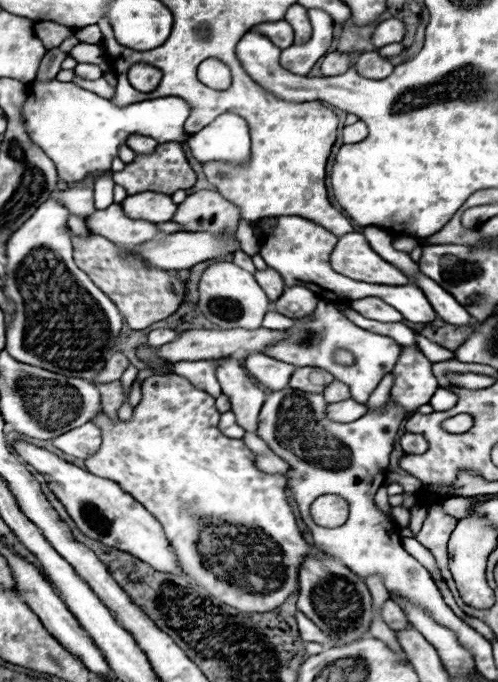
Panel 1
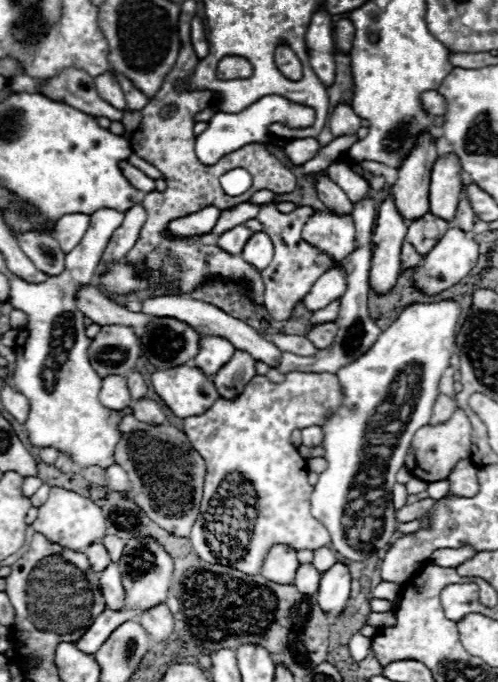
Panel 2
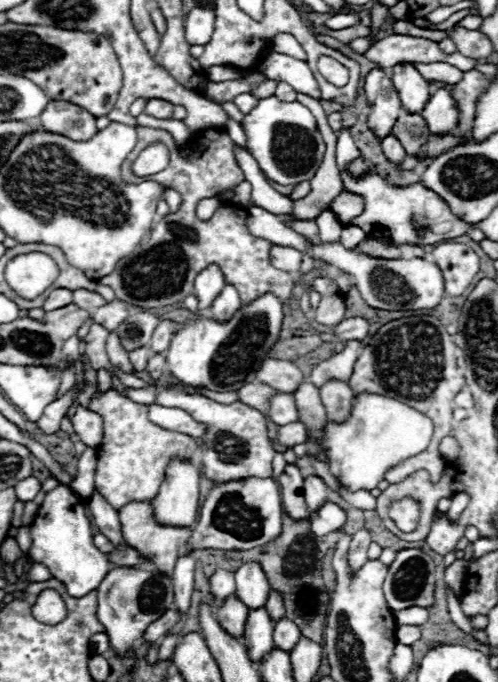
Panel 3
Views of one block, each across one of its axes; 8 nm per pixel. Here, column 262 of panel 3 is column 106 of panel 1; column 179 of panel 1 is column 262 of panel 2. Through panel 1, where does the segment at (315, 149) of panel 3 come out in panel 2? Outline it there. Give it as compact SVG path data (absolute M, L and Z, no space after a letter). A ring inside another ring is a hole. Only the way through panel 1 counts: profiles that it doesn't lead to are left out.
M264 96L258 102L250 104L246 110L238 112L238 114L226 114L226 112L216 112L210 118L208 128L196 138L196 156L200 158L202 164L216 164L218 158L222 158L224 154L230 154L246 144L254 144L254 142L270 142L272 134L268 132L268 126L274 122L286 122L291 128L306 128L314 122L315 111L307 106L298 106L288 102L282 96Z

